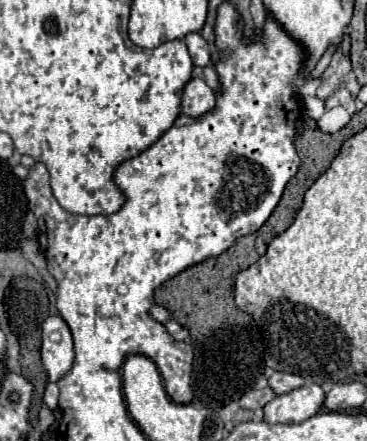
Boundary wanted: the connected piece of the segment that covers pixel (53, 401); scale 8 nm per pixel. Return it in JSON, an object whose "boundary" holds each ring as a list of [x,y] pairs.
{"boundary":[[[48,383],[48,385],[46,385],[44,403],[46,403],[50,409],[56,409],[56,407],[58,407],[58,385],[56,385],[56,383]]]}

